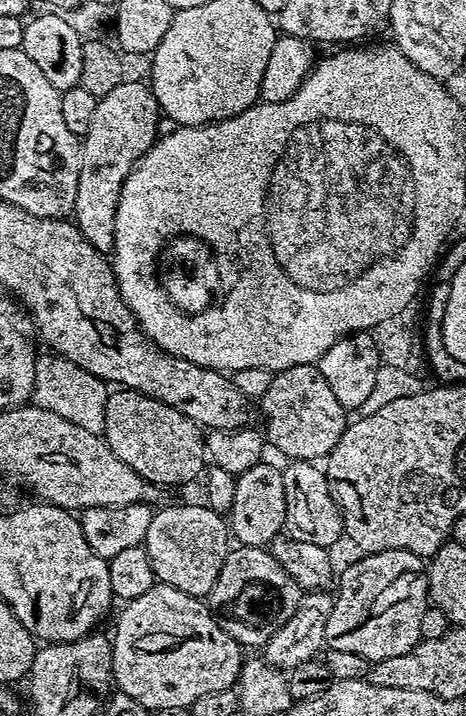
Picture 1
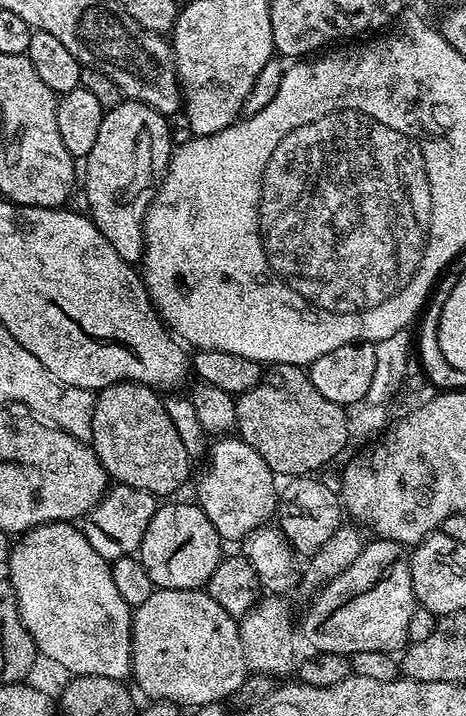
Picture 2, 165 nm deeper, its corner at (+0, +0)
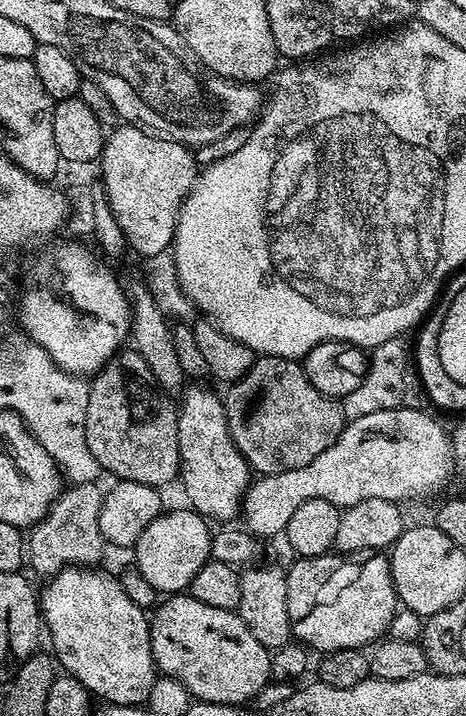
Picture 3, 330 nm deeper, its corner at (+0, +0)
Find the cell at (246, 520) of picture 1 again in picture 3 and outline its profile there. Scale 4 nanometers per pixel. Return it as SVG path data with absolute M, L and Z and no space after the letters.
M196 382L196 384L191 388L191 386L185 387L182 392L182 397L184 396L184 405L181 403L178 408L178 442L180 443L180 476L182 481L184 480L184 492L188 495L187 503L191 505L195 511L199 512L201 516L205 518L211 518L213 521L216 520L228 520L224 522L232 522L232 520L241 515L242 512L242 501L245 499L246 493L250 487L250 469L248 463L244 461L244 455L236 449L236 442L232 439L232 436L228 432L228 417L224 415L224 401L218 395L215 396L212 392L207 392L203 388L203 383Z

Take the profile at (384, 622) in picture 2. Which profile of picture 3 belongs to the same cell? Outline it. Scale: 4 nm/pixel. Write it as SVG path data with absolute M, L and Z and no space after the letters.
M374 554L372 564L364 568L364 576L360 576L360 580L356 580L356 584L352 584L352 588L348 588L340 600L336 600L336 604L320 608L320 612L308 616L300 628L292 628L292 636L309 649L317 648L320 654L344 648L363 649L377 643L391 629L397 612L398 595L396 583L392 580L391 559L384 554Z

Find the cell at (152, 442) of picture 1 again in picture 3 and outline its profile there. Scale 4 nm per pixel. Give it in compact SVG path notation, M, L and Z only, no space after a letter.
M128 356L119 357L120 364L109 362L91 381L86 406L86 444L90 454L100 463L105 473L113 472L117 481L129 480L149 484L159 489L180 476L180 443L178 442L178 408L171 404L169 397L154 383L151 375L139 367L131 368Z

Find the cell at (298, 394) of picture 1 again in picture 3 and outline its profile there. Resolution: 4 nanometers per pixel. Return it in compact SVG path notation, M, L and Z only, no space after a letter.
M261 355L256 359L250 371L241 380L237 380L235 384L231 385L227 392L228 396L225 395L223 401L224 415L228 417L228 432L236 442L236 449L244 455L244 461L248 463L249 469L260 476L271 476L274 472L285 472L286 470L298 470L298 466L310 466L310 462L314 462L314 458L318 458L318 454L322 454L322 450L334 446L334 442L342 434L346 423L341 401L322 394L322 390L318 390L318 386L314 386L314 382L310 382L304 365L299 359L287 360L281 356Z

